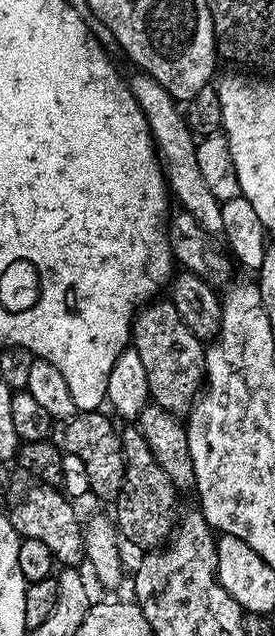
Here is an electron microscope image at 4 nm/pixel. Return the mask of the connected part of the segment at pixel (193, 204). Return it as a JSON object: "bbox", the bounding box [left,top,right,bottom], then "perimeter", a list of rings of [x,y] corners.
{"bbox":[130,73,222,233],"perimeter":[[[136,73],[136,76],[130,79],[130,93],[138,101],[146,126],[152,130],[152,141],[160,156],[164,178],[168,180],[171,198],[175,202],[177,199],[181,203],[179,206],[196,217],[209,233],[219,232],[222,225],[221,202],[210,193],[209,186],[198,169],[198,160],[195,156],[198,143],[184,119],[183,110],[178,106],[177,100],[172,98],[172,94],[166,88],[158,85],[158,81],[143,73]]]}

